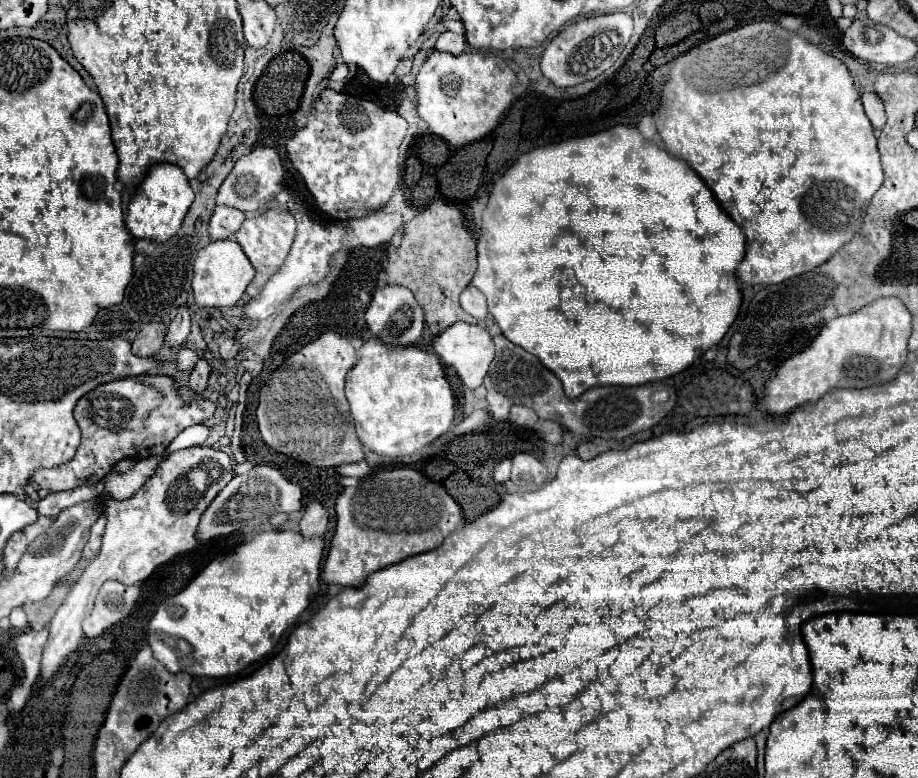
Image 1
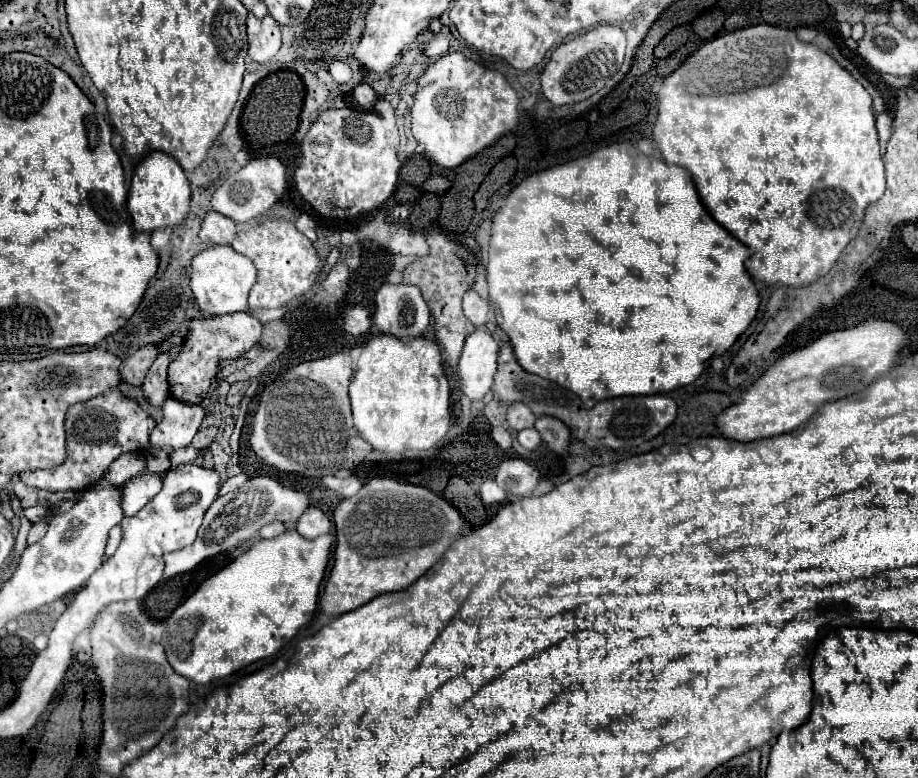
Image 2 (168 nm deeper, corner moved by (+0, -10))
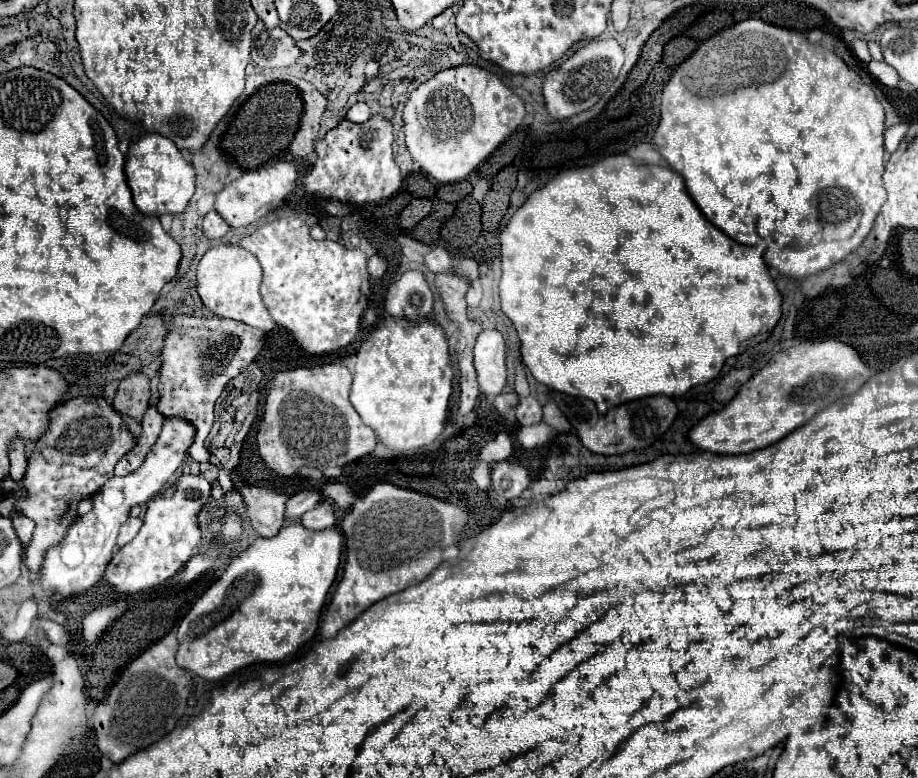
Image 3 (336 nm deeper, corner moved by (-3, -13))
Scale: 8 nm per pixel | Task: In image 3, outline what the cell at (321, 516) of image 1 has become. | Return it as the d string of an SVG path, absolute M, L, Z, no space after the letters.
M324 501L320 505L316 505L312 511L304 513L302 515L302 525L308 527L308 529L314 529L314 531L320 531L320 529L328 529L336 523L336 515L334 515L334 509Z

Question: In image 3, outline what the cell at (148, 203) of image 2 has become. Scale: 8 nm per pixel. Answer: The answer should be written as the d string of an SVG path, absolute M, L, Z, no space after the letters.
M142 133L136 141L130 143L128 155L126 155L126 181L134 197L134 205L146 213L146 215L176 215L182 213L188 205L188 201L194 195L194 181L196 171L192 163L188 163L180 149L168 141L168 137L158 133Z

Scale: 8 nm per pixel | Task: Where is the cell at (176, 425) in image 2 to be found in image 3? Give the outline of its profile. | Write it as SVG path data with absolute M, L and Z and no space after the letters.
M164 421L158 443L148 453L144 465L126 477L112 477L100 489L100 493L92 497L94 511L78 517L76 523L68 529L68 535L64 537L64 541L48 549L46 553L46 559L40 571L40 585L46 591L60 593L64 597L76 595L84 589L90 589L104 575L104 569L114 555L118 529L128 519L130 509L136 503L150 501L166 485L166 481L178 471L178 467L186 457L188 445L194 440L195 432L194 426L187 421Z

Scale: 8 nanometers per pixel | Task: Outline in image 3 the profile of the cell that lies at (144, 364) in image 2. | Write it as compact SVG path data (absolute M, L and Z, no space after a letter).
M132 373L130 377L120 381L114 409L122 415L130 415L138 423L142 421L150 401L150 381L144 373Z

